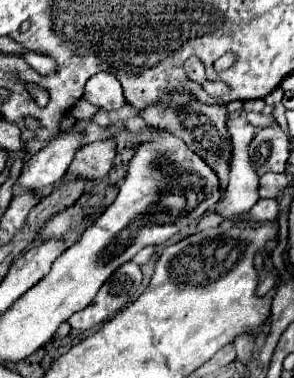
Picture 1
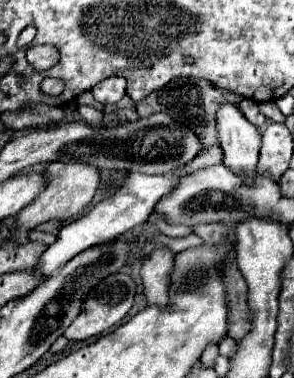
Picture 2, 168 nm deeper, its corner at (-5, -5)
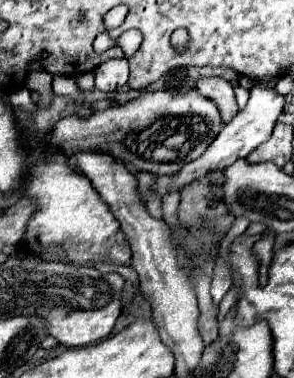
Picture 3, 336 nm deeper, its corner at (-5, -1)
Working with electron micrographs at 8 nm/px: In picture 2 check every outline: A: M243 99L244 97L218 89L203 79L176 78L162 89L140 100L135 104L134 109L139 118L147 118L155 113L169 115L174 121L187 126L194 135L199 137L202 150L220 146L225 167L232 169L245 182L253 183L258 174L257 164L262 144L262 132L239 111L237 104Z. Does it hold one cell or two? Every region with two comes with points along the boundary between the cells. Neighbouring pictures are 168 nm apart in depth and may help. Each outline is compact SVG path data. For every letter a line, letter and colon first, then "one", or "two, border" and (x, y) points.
A: two, border (236, 105), (224, 102), (216, 111), (217, 138), (220, 145)

